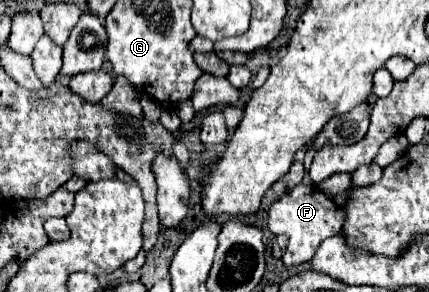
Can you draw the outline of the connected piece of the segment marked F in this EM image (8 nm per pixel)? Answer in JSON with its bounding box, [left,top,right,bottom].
[268,184,344,266]

